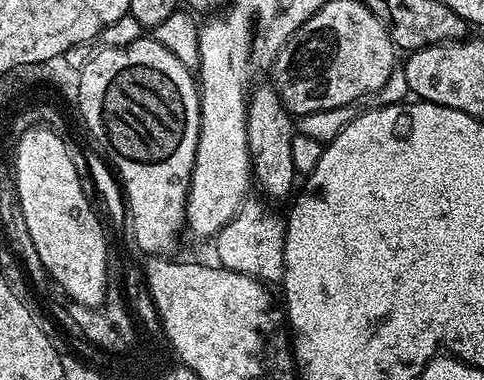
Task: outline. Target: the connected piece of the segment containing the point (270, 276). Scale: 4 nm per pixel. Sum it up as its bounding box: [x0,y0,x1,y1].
[214,199,285,285]

